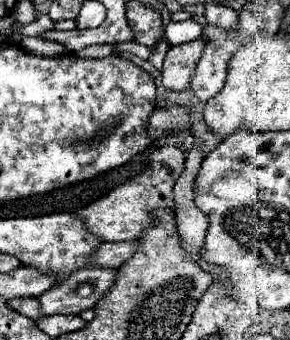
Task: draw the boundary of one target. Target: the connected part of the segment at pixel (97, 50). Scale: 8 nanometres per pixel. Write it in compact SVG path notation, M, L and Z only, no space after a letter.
M93 44L93 46L87 46L79 52L75 52L75 54L81 58L103 58L103 56L113 54L113 50L115 50L113 44Z

